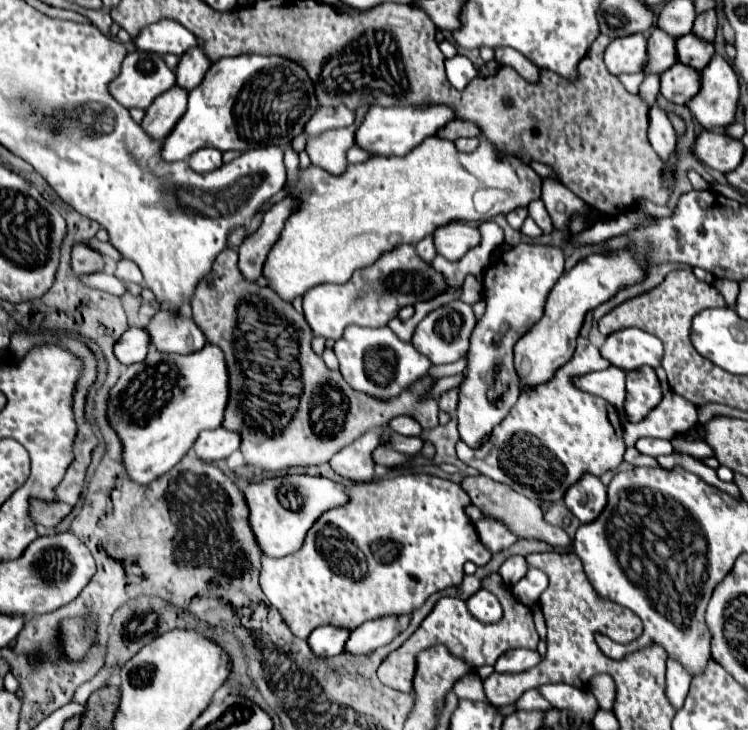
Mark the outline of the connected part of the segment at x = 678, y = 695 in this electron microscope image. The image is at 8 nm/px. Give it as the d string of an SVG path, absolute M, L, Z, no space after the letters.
M671 658L667 660L667 700L671 702L671 706L675 710L683 708L683 702L687 698L689 692L689 684L691 684L691 676L683 670L683 666L679 666L679 662L671 662Z

